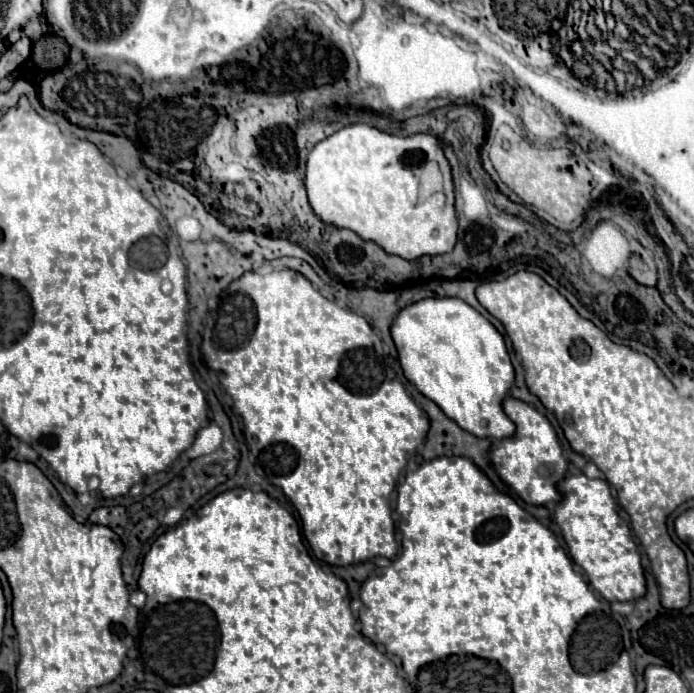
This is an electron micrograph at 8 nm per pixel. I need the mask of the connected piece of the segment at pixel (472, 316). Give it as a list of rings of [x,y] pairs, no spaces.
[[[423,298],[399,310],[391,336],[405,378],[463,430],[493,440],[515,432],[515,424],[501,408],[515,372],[501,334],[475,308],[459,298]]]

